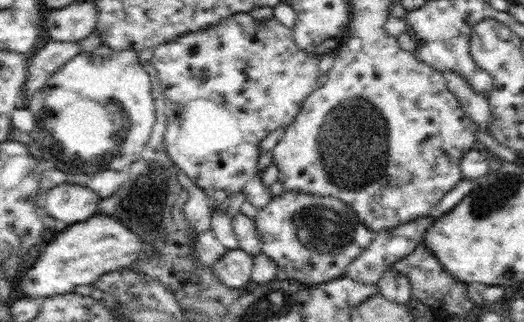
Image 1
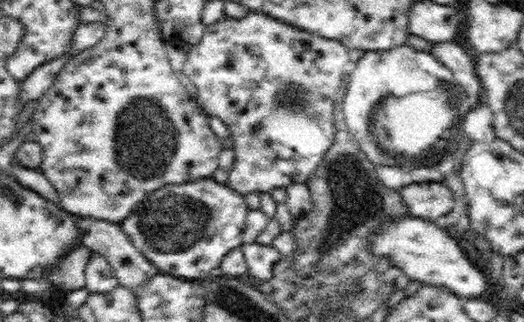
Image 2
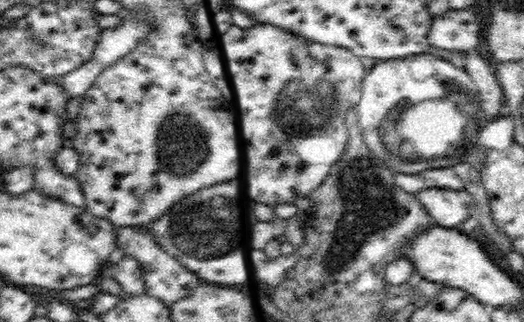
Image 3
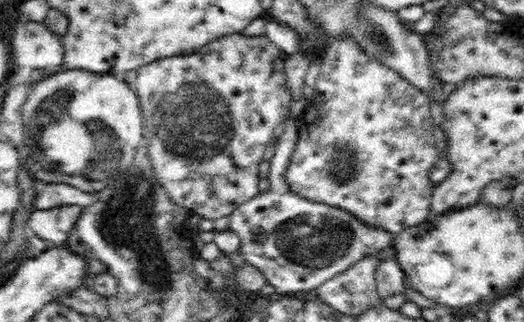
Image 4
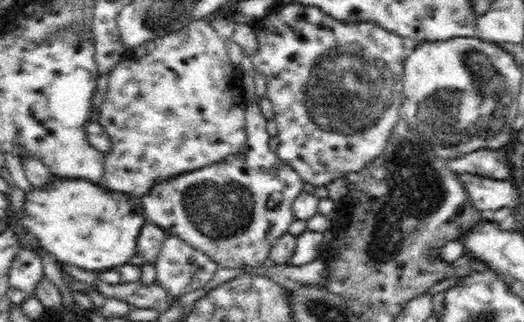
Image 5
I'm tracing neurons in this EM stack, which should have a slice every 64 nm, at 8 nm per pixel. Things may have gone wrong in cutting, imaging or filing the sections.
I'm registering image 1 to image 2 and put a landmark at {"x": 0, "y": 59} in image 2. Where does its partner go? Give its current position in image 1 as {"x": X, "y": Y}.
{"x": 500, "y": 68}

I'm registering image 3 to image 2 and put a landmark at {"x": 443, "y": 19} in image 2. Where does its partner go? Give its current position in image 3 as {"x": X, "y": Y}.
{"x": 459, "y": 24}

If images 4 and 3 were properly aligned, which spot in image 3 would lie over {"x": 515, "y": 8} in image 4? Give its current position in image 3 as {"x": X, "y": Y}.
{"x": 1, "y": 5}

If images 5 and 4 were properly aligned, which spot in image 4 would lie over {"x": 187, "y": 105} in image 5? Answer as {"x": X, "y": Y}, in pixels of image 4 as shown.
{"x": 352, "y": 141}

